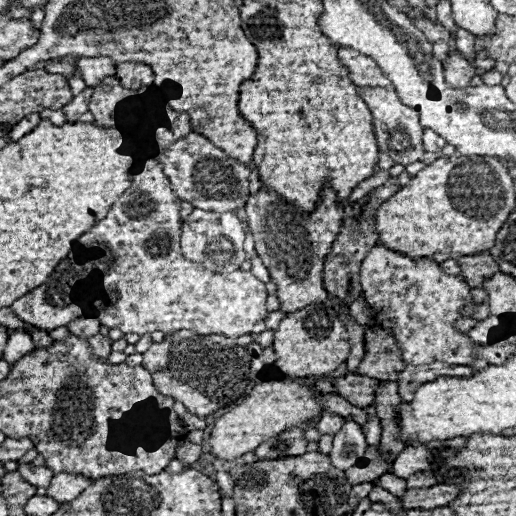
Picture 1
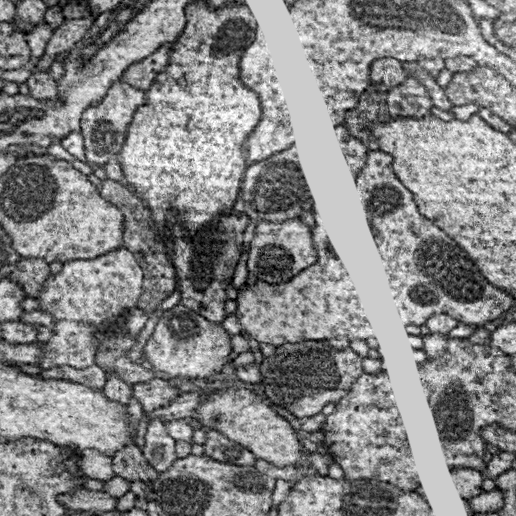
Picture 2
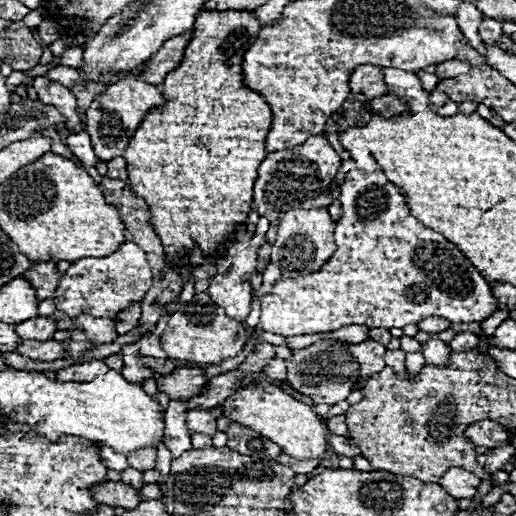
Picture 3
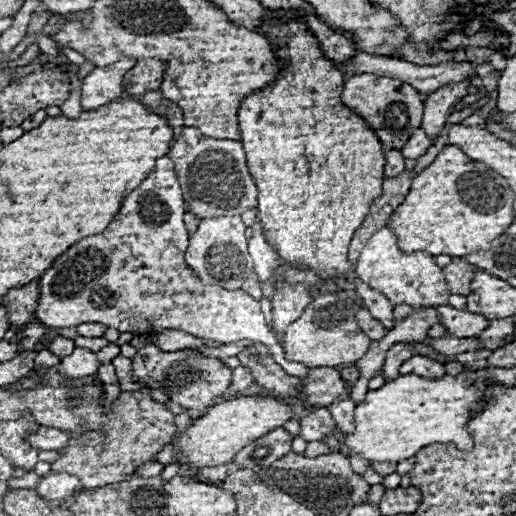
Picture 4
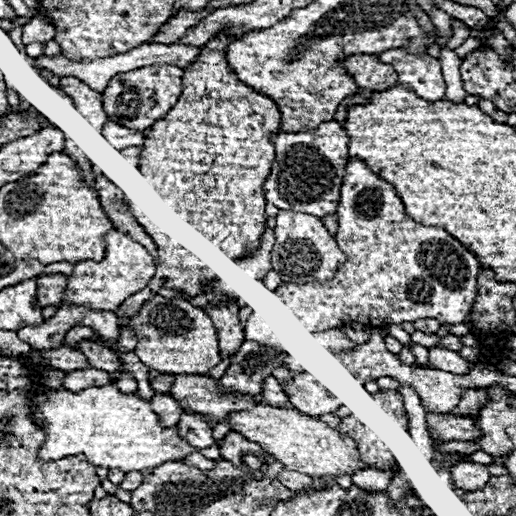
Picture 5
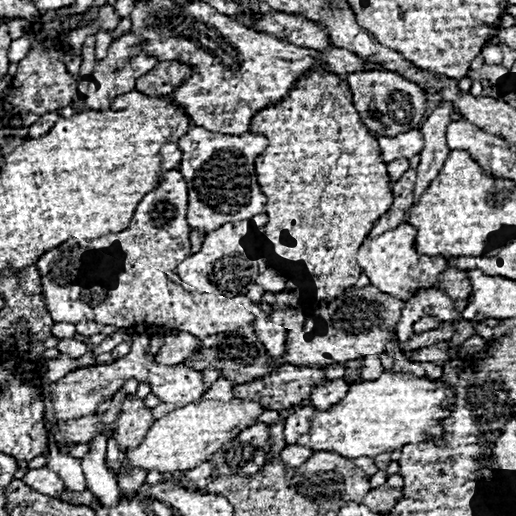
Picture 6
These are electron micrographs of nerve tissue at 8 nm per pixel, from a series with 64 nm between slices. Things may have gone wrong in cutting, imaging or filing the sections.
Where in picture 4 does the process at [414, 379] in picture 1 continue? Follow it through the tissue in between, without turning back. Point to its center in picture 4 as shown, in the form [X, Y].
[425, 368]

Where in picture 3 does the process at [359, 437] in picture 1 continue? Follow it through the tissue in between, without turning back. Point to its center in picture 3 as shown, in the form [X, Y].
[178, 439]

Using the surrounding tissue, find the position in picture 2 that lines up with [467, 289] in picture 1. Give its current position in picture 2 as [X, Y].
[34, 294]

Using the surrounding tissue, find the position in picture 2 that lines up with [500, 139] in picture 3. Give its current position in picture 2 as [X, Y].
[500, 141]

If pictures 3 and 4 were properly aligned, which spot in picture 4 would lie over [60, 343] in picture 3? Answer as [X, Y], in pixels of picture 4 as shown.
[448, 338]

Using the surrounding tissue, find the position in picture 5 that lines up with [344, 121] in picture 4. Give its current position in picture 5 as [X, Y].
[180, 113]

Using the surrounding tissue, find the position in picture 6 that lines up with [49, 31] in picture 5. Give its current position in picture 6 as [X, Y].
[481, 42]

